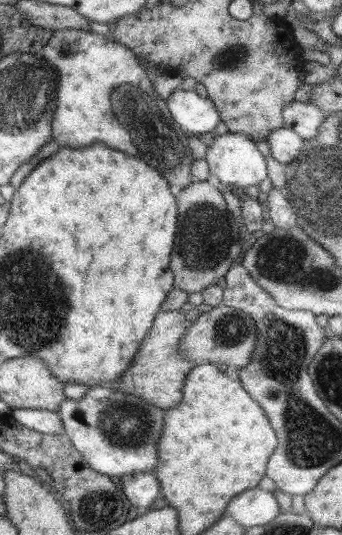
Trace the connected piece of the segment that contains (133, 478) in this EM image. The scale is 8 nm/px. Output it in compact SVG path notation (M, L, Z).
M153 471L135 472L119 477L119 489L124 493L131 506L148 508L155 497L159 497L159 482Z

